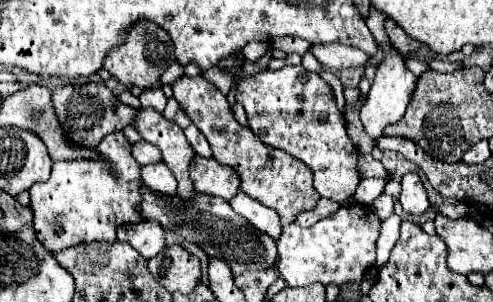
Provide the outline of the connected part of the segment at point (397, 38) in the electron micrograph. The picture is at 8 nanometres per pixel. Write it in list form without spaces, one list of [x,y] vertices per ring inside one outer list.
[[[392,19],[386,21],[386,33],[390,37],[390,43],[394,43],[394,47],[400,51],[400,53],[412,53],[420,47],[418,41],[410,39],[410,35],[406,35]]]

